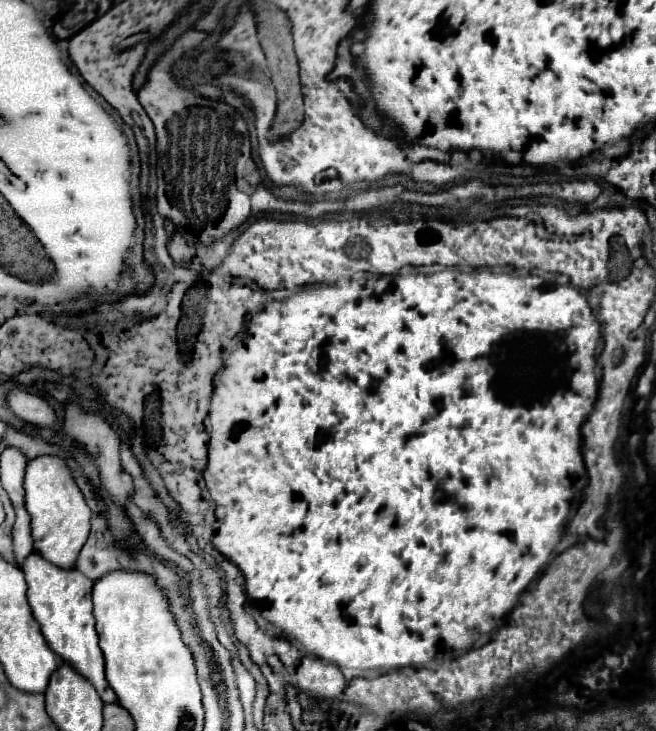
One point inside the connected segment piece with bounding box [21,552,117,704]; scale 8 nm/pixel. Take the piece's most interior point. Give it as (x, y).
(60, 598)

